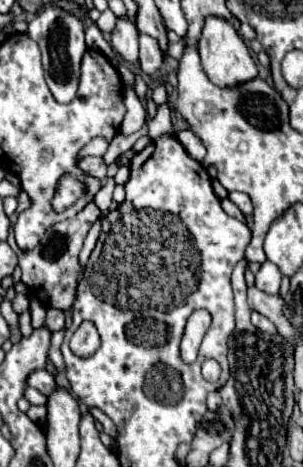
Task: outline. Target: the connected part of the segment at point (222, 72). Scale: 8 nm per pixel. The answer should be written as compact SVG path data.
M206 17L200 41L198 41L198 53L202 57L202 65L206 75L220 87L238 85L242 81L250 81L258 75L256 63L250 57L248 47L244 45L242 37L236 33L236 29L230 25L230 21L224 21L222 17Z

